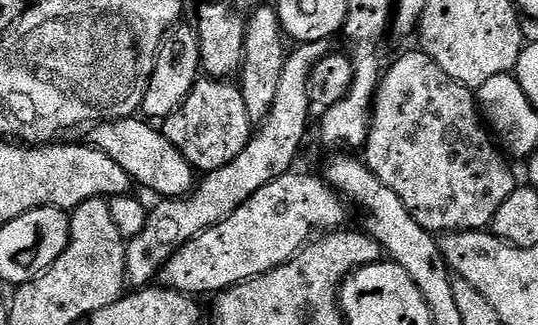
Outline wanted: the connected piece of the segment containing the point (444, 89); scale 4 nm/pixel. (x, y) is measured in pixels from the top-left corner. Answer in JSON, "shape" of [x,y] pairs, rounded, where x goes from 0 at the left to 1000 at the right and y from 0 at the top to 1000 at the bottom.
{"shape":[[[784,157],[757,163],[751,175],[738,178],[721,206],[719,228],[714,222],[704,240],[704,265],[697,274],[697,305],[686,357],[690,391],[682,403],[682,440],[671,462],[673,492],[703,557],[716,575],[723,575],[747,612],[753,637],[762,649],[764,668],[775,674],[775,686],[783,686],[783,698],[790,698],[803,723],[881,717],[903,708],[913,689],[916,662],[924,662],[924,637],[931,637],[931,625],[939,625],[939,612],[946,612],[946,600],[961,575],[961,557],[957,557],[955,538],[950,535],[948,514],[942,511],[944,486],[929,468],[914,412],[901,394],[901,375],[890,345],[885,289],[857,255],[838,243],[794,163]]]}

